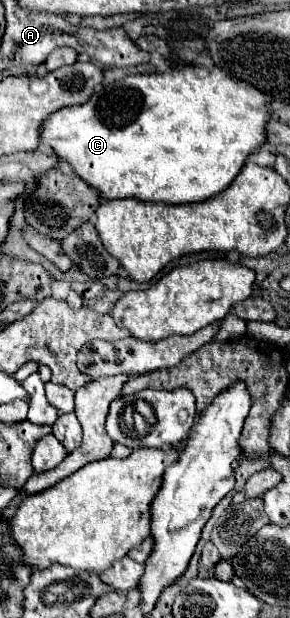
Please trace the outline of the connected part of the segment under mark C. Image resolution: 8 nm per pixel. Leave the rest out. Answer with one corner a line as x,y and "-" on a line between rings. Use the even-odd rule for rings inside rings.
173,67
165,73
151,73
151,75
127,75
121,81
115,81
101,91
93,93
87,103
81,107
63,107
57,111
57,115
51,115
45,121
45,127
41,127
41,143
49,145
53,149
53,155
57,159
65,159
77,177
81,177
89,187
97,189
103,199
139,199
139,201
155,201
155,203
195,203
195,201
205,201
217,193
221,193
241,171
245,157
257,149
265,141
265,123
269,121
269,113
265,113
265,105
269,103
269,97
257,91
255,87
227,75
223,69
203,69
203,67

